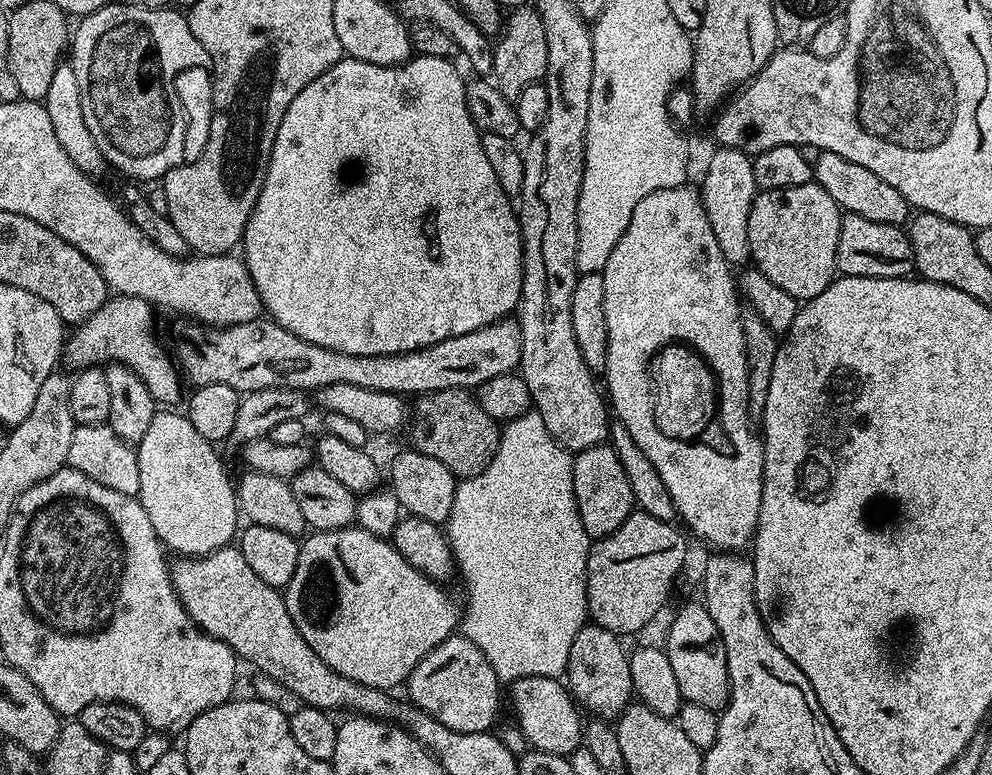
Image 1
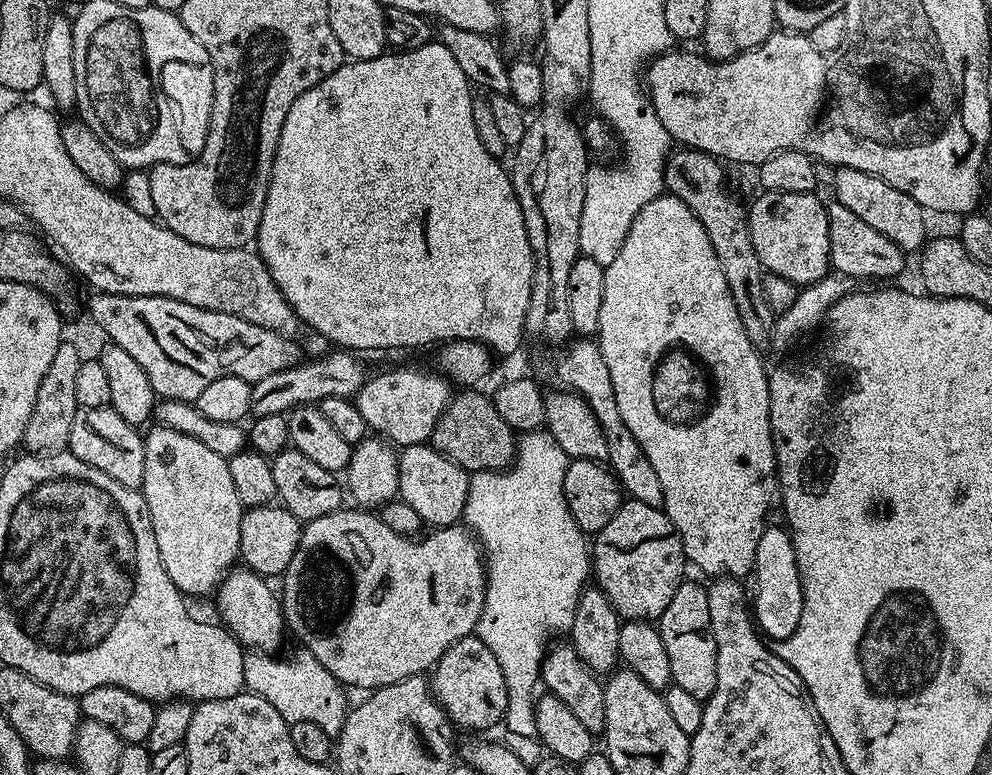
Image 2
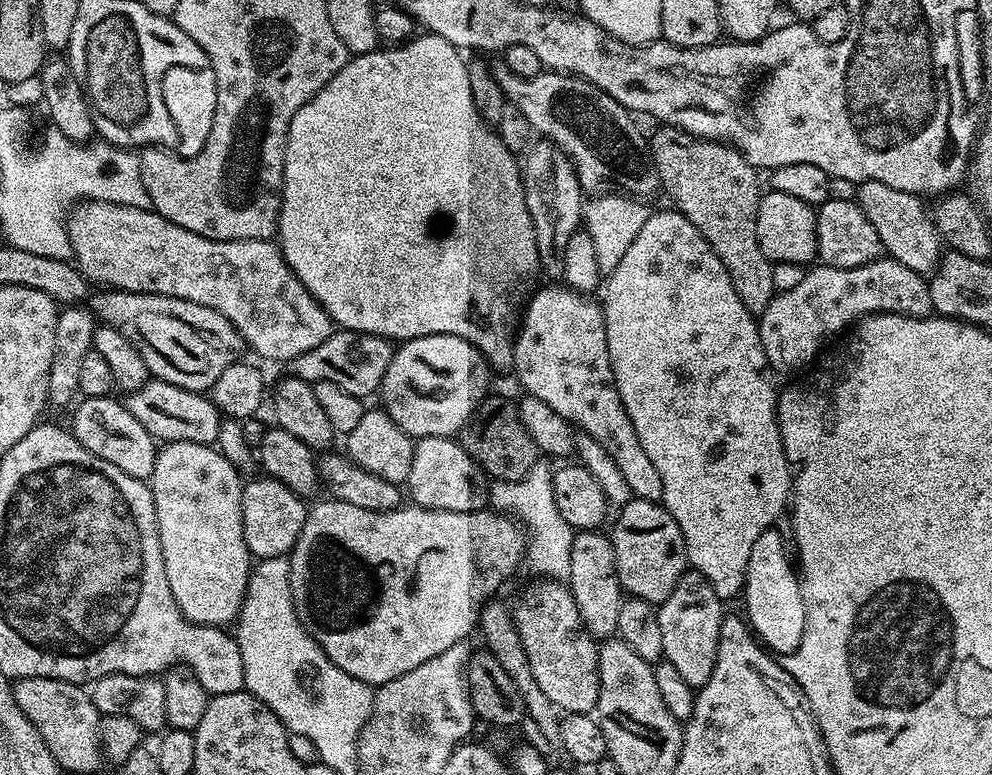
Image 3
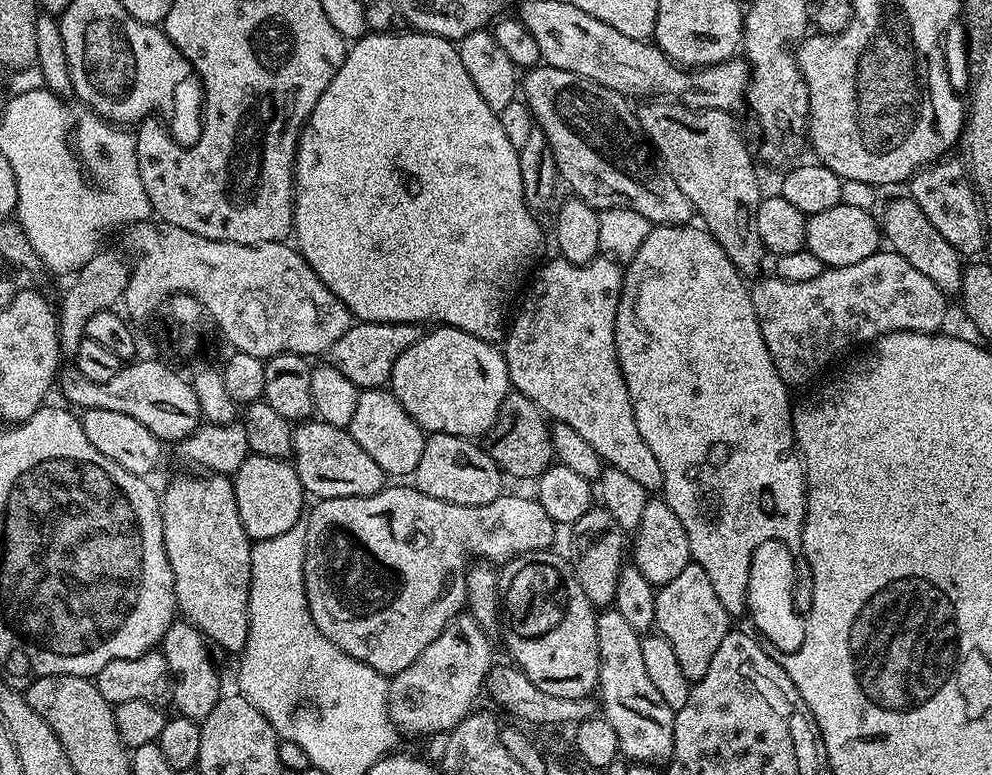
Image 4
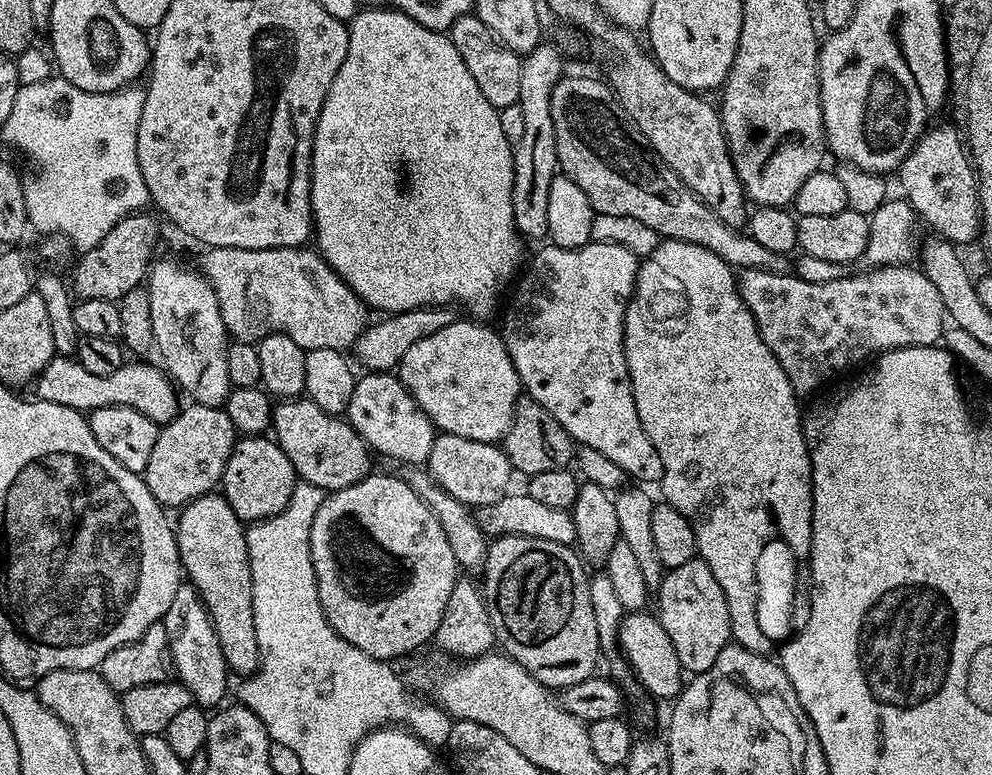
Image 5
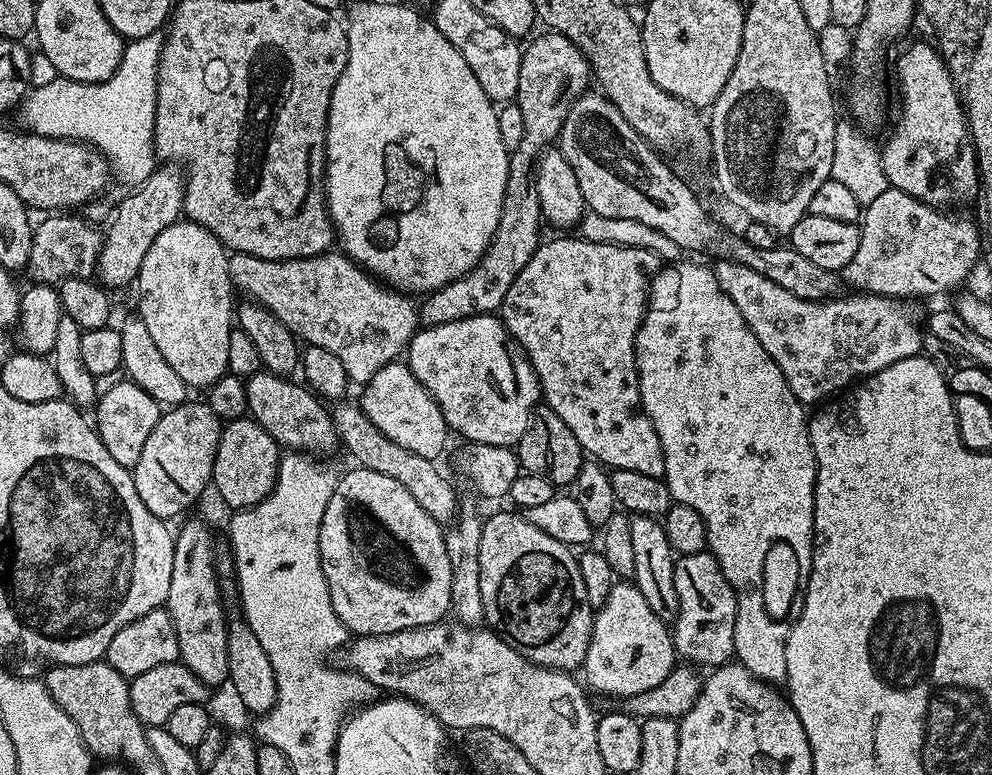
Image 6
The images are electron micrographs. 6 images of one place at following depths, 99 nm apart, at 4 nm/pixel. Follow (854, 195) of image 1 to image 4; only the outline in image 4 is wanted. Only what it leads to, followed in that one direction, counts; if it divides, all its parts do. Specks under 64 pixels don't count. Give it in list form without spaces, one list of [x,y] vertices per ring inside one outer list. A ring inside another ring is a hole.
[[[911,195],[896,196],[884,208],[884,213],[879,213],[878,223],[882,229],[883,239],[887,247],[893,252],[897,252],[914,270],[922,270],[938,290],[944,292],[945,297],[952,298],[960,291],[960,283],[964,277],[965,265],[962,263],[962,257],[938,230],[934,230],[930,218],[922,214],[922,206],[912,200]]]

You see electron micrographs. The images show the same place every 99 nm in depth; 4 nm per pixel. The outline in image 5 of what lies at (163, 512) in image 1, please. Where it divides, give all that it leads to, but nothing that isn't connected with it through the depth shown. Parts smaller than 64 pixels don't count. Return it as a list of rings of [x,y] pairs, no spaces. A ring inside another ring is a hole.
[[[220,494],[194,498],[179,509],[178,516],[180,521],[175,521],[174,531],[183,575],[208,609],[229,669],[235,675],[237,672],[240,678],[247,678],[260,666],[260,647],[254,630],[252,575],[245,525]]]

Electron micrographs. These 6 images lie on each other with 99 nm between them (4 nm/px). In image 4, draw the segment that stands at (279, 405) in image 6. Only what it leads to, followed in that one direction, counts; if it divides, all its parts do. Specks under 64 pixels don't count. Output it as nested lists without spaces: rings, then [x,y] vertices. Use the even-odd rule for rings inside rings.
[[[309,418],[293,427],[291,459],[305,493],[312,495],[313,492],[320,500],[369,496],[386,486],[386,477],[378,462],[354,442],[348,429],[324,424],[318,418]]]

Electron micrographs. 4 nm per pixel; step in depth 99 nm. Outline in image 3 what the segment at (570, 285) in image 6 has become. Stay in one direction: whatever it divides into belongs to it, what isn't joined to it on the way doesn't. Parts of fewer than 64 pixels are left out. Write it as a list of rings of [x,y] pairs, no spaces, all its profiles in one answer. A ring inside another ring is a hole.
[[[552,284],[549,288],[537,287],[531,293],[516,333],[514,362],[512,363],[514,376],[520,379],[520,384],[524,387],[523,391],[527,395],[542,398],[542,402],[546,402],[550,410],[554,410],[581,433],[594,438],[594,441],[614,458],[615,465],[622,470],[622,475],[626,478],[635,499],[663,501],[662,477],[658,474],[654,462],[650,462],[646,450],[642,450],[642,442],[638,442],[634,422],[630,422],[630,414],[626,414],[622,406],[622,398],[616,389],[614,374],[610,366],[610,354],[606,346],[606,322],[603,307],[597,301],[595,304],[591,295],[581,294],[570,287],[557,284]]]

